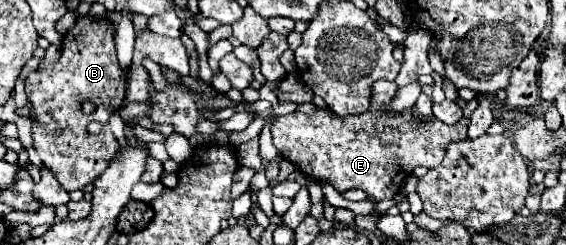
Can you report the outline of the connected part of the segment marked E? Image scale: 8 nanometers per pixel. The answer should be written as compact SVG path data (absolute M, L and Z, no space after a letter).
M376 81L376 83L372 83L370 107L362 115L338 117L338 115L330 113L324 107L316 107L316 111L310 113L310 115L300 113L300 111L294 111L290 115L282 115L272 125L274 147L280 151L280 155L284 159L294 163L302 171L302 175L306 175L308 179L312 179L316 183L322 183L322 185L328 183L340 193L346 191L346 189L362 189L372 203L378 203L382 199L390 199L396 193L400 193L400 189L404 187L406 177L410 177L412 171L418 165L420 167L428 167L428 169L430 167L438 167L438 163L442 163L446 143L466 139L468 137L466 131L468 131L468 123L470 123L468 117L462 117L454 125L446 125L446 123L442 123L436 117L420 117L422 123L416 125L414 119L418 115L414 113L414 109L404 111L404 113L384 111L384 105L394 99L396 91L398 91L398 85L394 81Z

